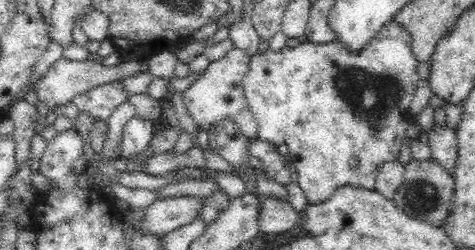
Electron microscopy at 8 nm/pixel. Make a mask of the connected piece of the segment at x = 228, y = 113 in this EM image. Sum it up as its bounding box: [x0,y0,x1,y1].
[182,48,259,141]

